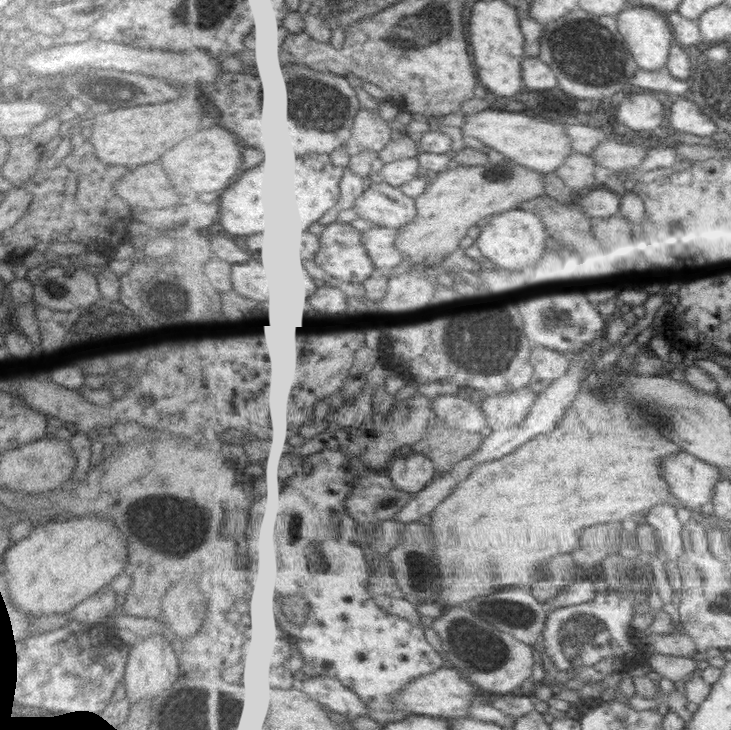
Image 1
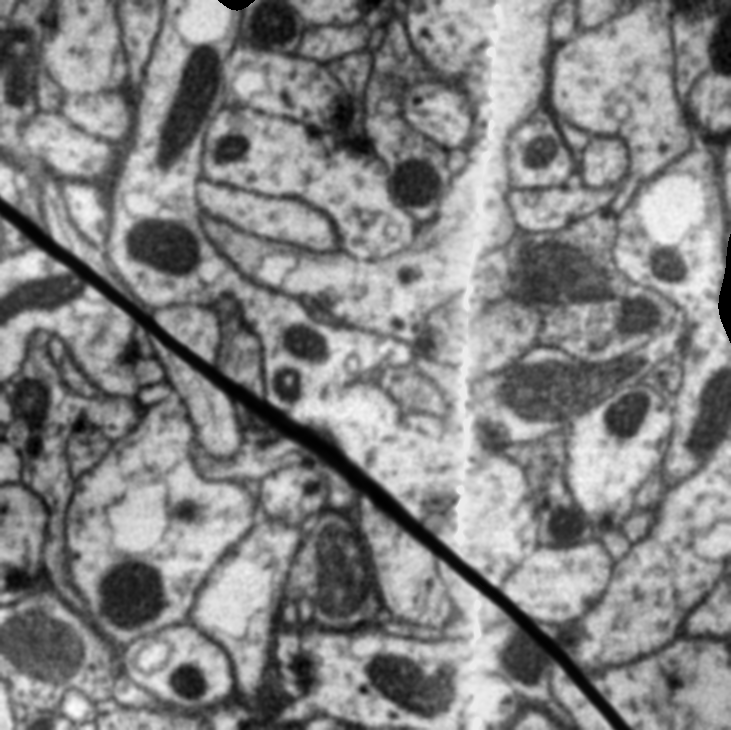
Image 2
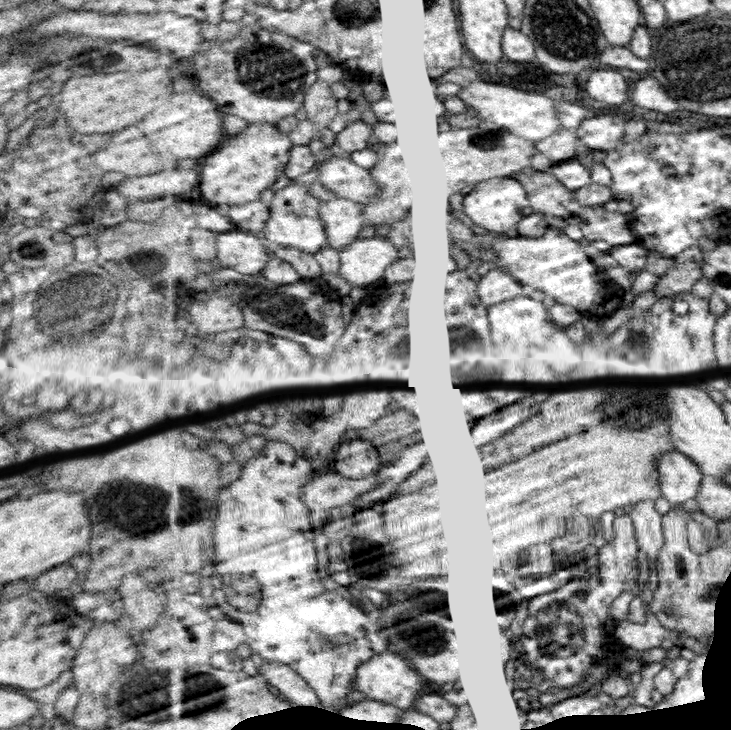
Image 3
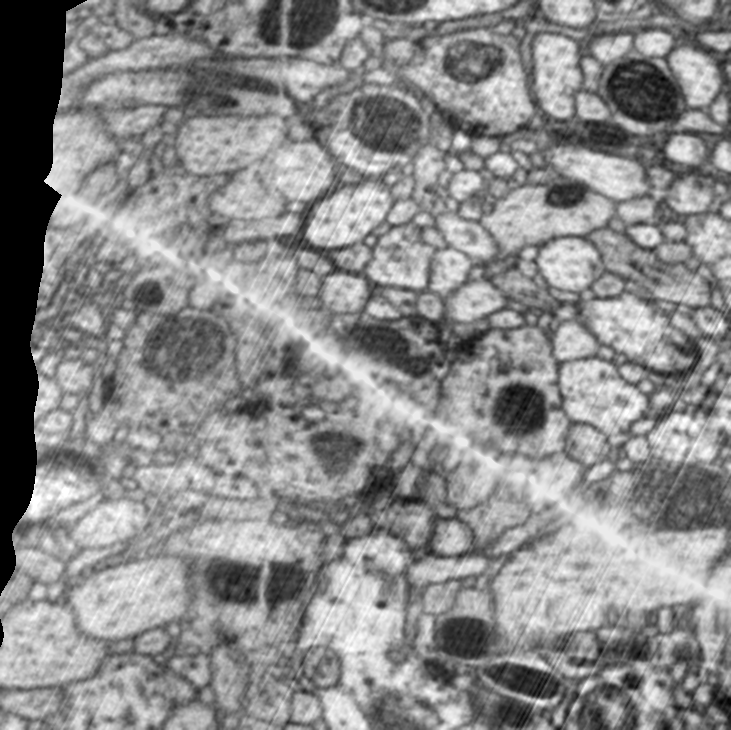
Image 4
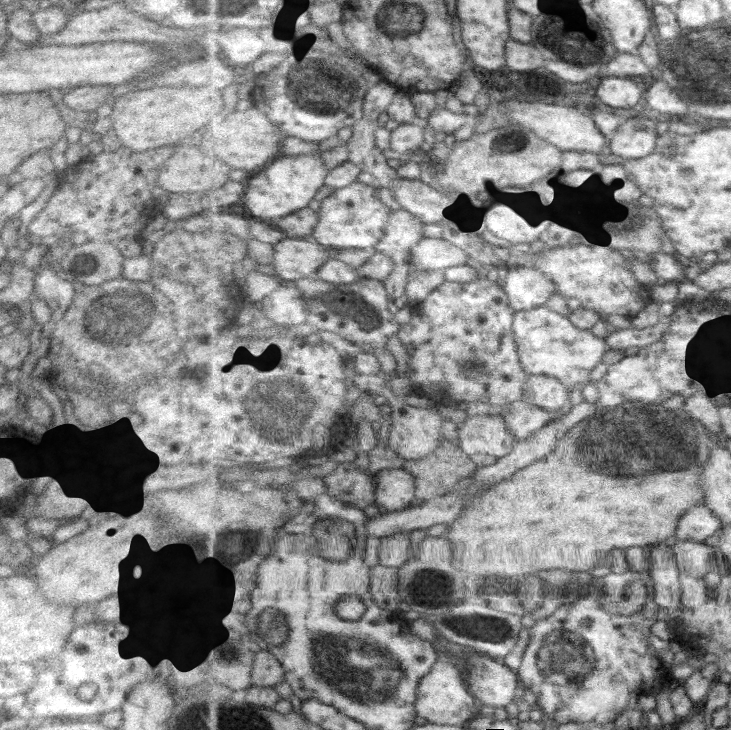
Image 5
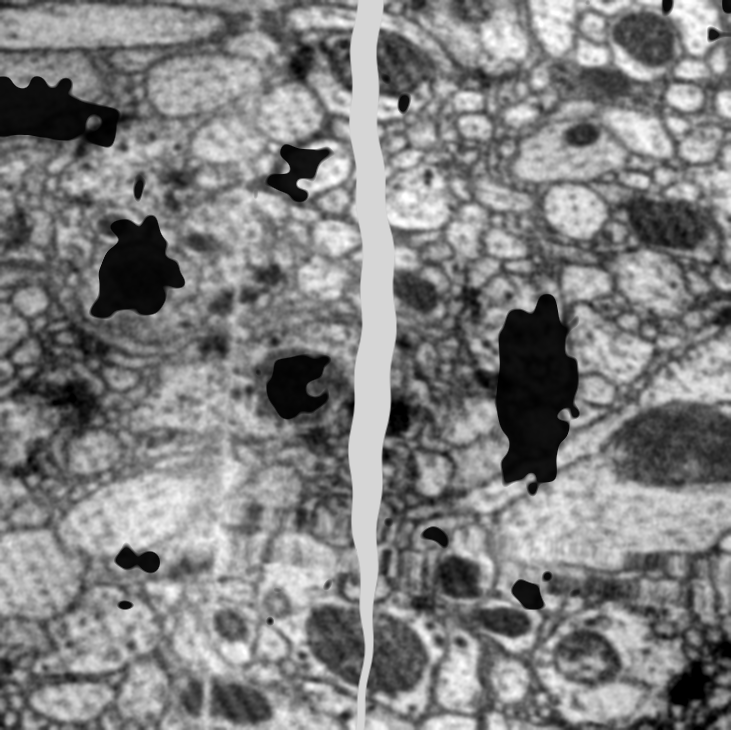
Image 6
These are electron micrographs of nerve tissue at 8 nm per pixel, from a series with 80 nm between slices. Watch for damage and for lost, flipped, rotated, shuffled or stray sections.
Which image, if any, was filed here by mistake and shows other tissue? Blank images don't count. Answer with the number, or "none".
2

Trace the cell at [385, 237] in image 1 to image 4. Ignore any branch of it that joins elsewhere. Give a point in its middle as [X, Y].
[451, 267]

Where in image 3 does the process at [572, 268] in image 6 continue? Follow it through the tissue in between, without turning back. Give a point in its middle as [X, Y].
[497, 286]

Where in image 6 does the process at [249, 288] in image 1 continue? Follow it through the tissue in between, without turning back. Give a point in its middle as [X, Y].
[333, 237]

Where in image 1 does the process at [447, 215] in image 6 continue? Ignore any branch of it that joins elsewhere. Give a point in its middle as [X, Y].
[342, 255]

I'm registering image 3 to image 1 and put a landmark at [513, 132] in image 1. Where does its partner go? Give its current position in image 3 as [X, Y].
[497, 101]

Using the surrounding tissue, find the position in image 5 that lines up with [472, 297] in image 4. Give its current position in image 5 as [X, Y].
[417, 254]

